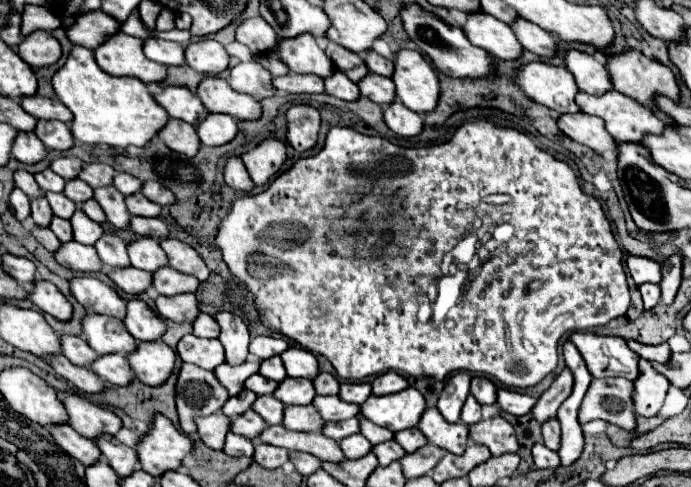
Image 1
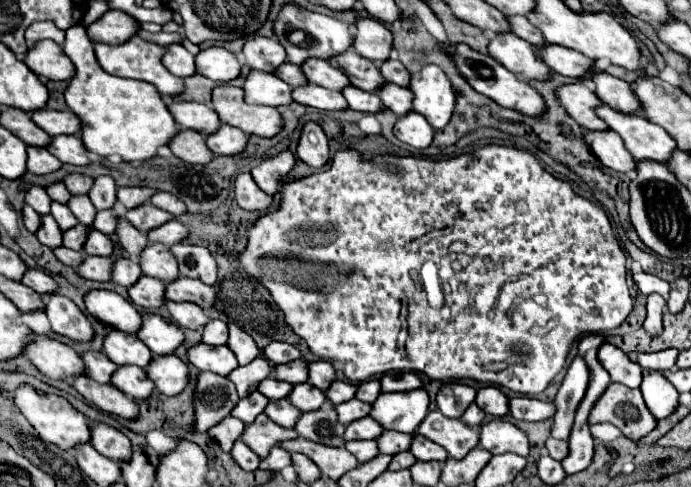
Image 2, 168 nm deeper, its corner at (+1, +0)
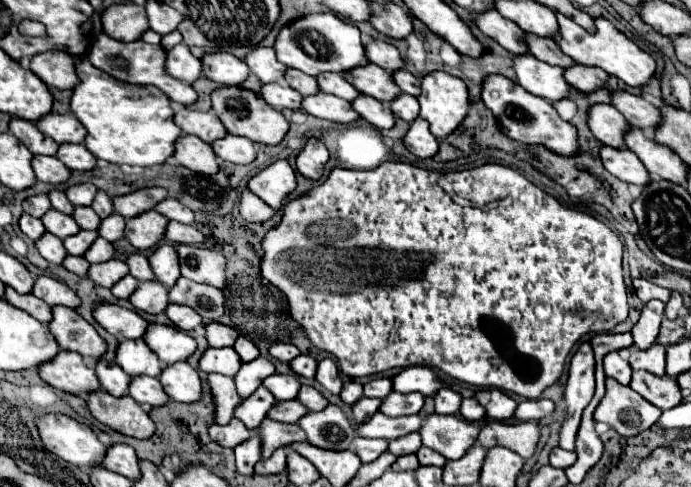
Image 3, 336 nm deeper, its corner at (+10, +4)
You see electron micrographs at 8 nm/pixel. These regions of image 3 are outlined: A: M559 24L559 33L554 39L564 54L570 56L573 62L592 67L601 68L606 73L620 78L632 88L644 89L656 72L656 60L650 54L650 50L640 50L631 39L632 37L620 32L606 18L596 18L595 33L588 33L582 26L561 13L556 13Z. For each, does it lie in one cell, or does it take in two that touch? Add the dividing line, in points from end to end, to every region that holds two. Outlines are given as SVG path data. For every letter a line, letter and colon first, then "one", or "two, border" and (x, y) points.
A: one

